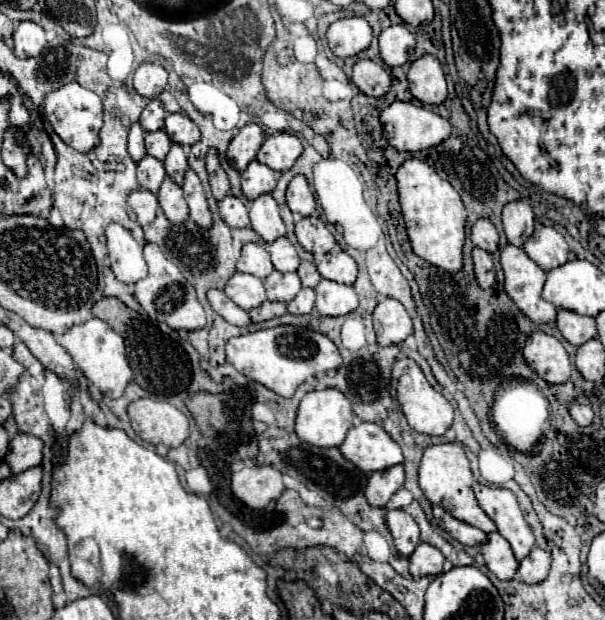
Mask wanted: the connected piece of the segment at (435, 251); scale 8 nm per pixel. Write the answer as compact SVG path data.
M420 159L404 161L396 171L396 183L412 251L434 267L440 267L450 273L460 271L462 247L466 237L466 209L460 195L446 179L442 179L430 165L426 165Z

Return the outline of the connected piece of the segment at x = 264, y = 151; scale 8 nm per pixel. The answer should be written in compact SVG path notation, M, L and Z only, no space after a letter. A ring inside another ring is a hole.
M274 133L266 137L256 159L274 171L286 171L302 153L302 143L292 133Z

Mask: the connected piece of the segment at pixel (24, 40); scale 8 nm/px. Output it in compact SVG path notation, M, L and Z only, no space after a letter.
M22 21L14 29L16 57L36 57L46 47L46 33L34 21Z

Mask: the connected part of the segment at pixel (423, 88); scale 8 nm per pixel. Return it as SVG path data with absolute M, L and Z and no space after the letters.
M424 55L416 59L408 69L408 87L412 87L410 93L420 103L426 105L444 103L448 89L440 61L434 55Z

